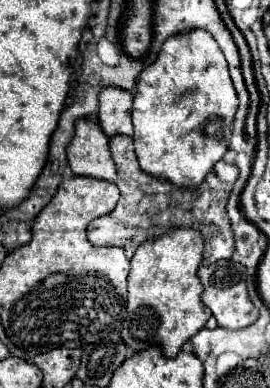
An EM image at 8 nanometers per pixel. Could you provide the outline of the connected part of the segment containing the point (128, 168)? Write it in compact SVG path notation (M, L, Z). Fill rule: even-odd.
M114 136L114 140L110 140L110 150L118 170L116 186L120 188L120 202L110 216L98 218L94 220L94 224L90 224L88 240L92 246L118 246L126 252L128 258L132 258L142 242L160 238L170 228L194 228L204 238L204 254L202 254L204 264L228 260L234 254L234 236L230 232L230 222L226 216L226 200L230 196L230 188L238 178L238 168L234 168L234 164L220 160L212 168L212 172L204 178L202 186L174 188L172 184L146 176L138 168L132 138ZM134 238L136 238L136 246L132 246Z

